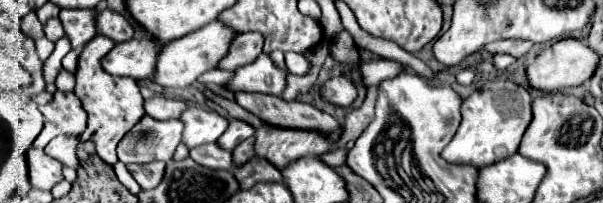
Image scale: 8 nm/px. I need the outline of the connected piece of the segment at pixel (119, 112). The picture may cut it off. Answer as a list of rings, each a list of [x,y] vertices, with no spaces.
[[[94,36],[80,52],[78,56],[78,70],[76,70],[76,96],[84,104],[84,110],[88,114],[88,126],[86,130],[78,136],[80,140],[92,140],[96,144],[98,156],[108,162],[116,164],[116,146],[124,138],[124,134],[146,114],[144,112],[144,98],[140,94],[140,88],[136,80],[132,78],[120,78],[120,76],[110,76],[102,70],[100,58],[112,50],[114,42],[106,36]]]

